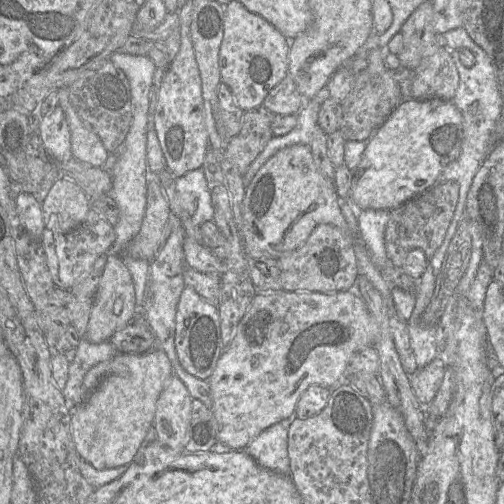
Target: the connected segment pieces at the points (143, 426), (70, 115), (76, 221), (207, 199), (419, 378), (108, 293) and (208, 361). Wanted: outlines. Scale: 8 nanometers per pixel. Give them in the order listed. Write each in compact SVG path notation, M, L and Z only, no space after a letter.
M162 349L115 354L109 373L72 412L72 436L81 459L97 469L130 464L153 426L158 398L172 375L171 362Z
M68 87L58 90L58 101L70 128L73 157L95 167L103 166L109 152L90 125L78 115L71 103Z
M60 176L41 203L45 227L57 233L74 230L85 221L91 203L77 183Z
M198 168L186 173L183 176L176 177L176 189L182 208L190 216L195 225L201 225L206 221L213 220L214 207L208 182L202 168Z
M437 355L429 364L410 374L412 389L420 404L429 404L435 398L443 381L446 364L441 357Z
M116 252L107 254L107 261L98 285L85 336L93 343L110 340L116 331L125 327L138 315L132 275L122 255Z
M190 286L183 289L178 303L174 342L180 365L199 379L208 379L224 350L217 306L201 297Z

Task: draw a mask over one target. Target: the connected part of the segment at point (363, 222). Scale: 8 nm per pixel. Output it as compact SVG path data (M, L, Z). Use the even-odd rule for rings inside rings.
M363 209L358 217L361 237L369 249L372 263L377 268L388 268L390 264L384 241L389 216L390 210Z

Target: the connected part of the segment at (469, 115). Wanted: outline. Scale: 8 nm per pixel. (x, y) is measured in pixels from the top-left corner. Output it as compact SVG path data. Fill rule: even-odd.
M463 26L456 27L442 34L443 41L450 51L451 57L459 74L459 85L453 97L453 102L463 117L463 140L461 151L457 158L449 163L438 178L439 183L456 181L459 184L459 197L455 211L465 213L467 194L473 177L496 143L495 127L501 112L502 99L496 79L495 66L485 51L469 36ZM468 48L475 57L471 67L463 64L459 57L459 50Z

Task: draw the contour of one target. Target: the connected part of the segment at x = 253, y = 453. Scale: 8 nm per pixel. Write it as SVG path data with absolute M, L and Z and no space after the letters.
M282 423L264 429L247 445L245 451L260 466L290 477L288 428Z

